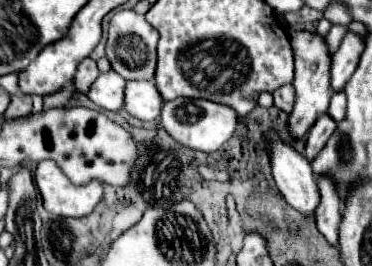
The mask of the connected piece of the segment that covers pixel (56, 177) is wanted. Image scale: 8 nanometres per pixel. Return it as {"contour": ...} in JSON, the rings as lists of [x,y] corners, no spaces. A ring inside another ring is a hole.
{"contour":[[[40,161],[34,179],[42,193],[44,209],[60,217],[86,217],[102,201],[100,181],[72,185],[54,161]]]}

